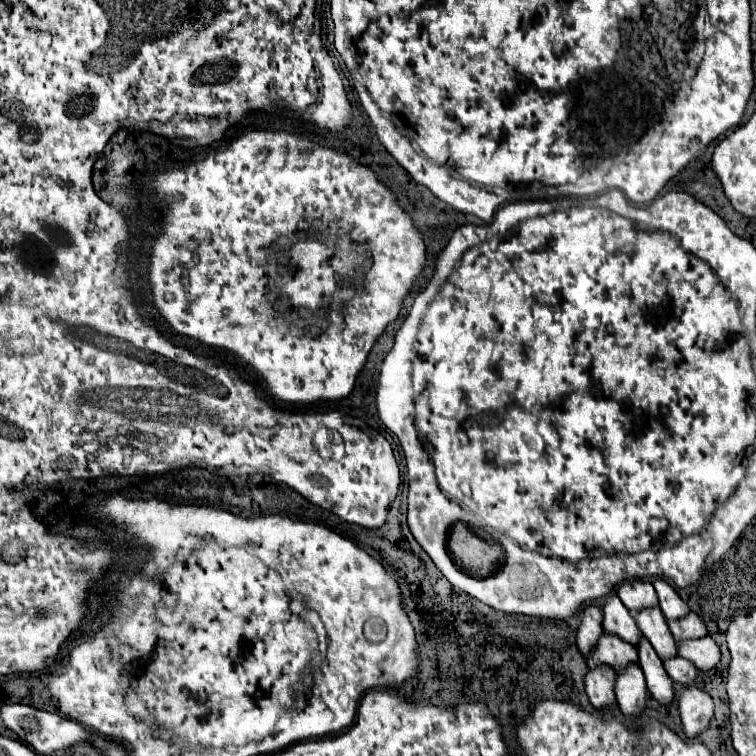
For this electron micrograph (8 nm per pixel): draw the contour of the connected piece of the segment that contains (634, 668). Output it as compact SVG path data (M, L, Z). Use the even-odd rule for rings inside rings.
M631 664L625 672L617 674L615 694L623 716L627 718L641 716L647 702L647 688L645 688L645 676L637 664Z

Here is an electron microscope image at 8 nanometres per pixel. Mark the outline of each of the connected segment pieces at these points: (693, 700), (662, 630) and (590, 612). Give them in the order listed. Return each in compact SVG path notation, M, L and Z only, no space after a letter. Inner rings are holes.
M689 686L679 696L679 712L683 722L683 732L687 738L697 738L707 730L713 718L713 700L707 692Z
M659 608L641 610L635 614L635 620L637 620L639 630L651 642L651 646L655 648L655 652L661 660L669 660L669 658L677 656L677 644L673 640L673 634L669 632L667 620L665 620L665 616L661 616Z
M587 606L581 614L581 626L577 630L577 648L587 658L597 646L603 634L603 612L597 606Z

